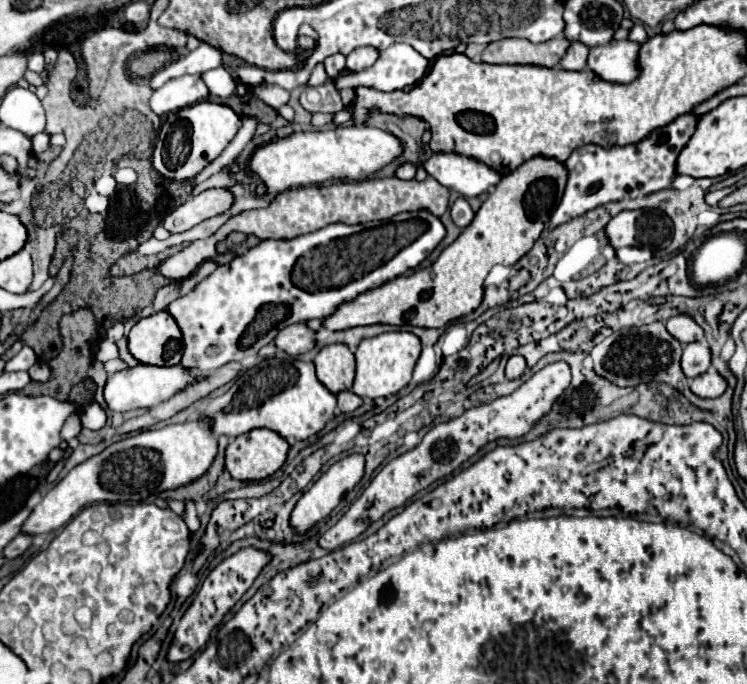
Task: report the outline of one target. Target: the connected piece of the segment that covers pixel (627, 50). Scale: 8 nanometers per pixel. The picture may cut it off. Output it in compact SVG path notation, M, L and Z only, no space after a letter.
M612 40L604 46L590 48L588 68L600 76L604 82L630 84L640 76L638 52L640 42L632 40Z

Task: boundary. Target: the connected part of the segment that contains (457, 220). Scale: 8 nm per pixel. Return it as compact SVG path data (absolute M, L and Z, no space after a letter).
M460 198L460 202L454 202L454 206L450 208L450 214L452 214L454 224L460 226L460 228L466 228L474 218L474 212L472 212L470 204L464 198Z

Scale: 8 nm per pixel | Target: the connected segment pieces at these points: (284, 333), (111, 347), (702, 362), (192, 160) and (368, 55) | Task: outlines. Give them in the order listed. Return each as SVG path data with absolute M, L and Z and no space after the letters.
M290 324L280 330L274 344L292 356L298 356L316 346L316 332L310 330L306 324Z
M102 340L94 352L94 358L100 362L108 362L112 358L118 358L118 346L110 340Z
M686 344L682 354L682 372L686 378L696 378L710 368L710 348L706 344Z
M198 102L194 106L176 110L164 118L152 154L154 170L170 182L184 182L200 174L214 162L222 150L232 142L242 126L242 118L228 106L216 102Z
M360 46L356 50L352 50L348 54L348 62L346 66L352 70L352 72L360 72L364 68L370 68L378 58L378 50L372 48L372 46Z

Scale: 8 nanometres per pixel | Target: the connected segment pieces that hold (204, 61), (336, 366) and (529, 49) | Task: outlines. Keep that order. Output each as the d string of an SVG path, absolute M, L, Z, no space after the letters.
M202 42L194 52L188 52L184 58L164 66L157 71L149 80L152 89L158 89L172 78L184 76L184 74L196 74L196 72L206 72L212 68L222 66L222 52L216 50L214 46Z
M330 344L314 358L318 380L332 392L344 392L352 388L354 380L354 354L346 344Z
M506 38L492 42L482 60L488 64L534 64L544 68L556 68L566 54L570 42L566 38L552 38L542 44L532 44L522 38Z

